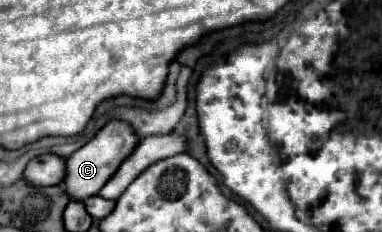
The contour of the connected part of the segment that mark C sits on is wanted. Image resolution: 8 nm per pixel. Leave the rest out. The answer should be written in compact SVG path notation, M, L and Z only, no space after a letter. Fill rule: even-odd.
M112 118L110 122L106 122L106 126L80 150L76 150L68 160L66 160L66 184L64 190L70 194L72 200L86 200L92 194L98 194L98 190L112 178L112 174L120 168L120 164L132 154L132 150L138 146L140 138L136 136L134 128L124 122L124 120L116 120ZM116 126L120 130L122 136L122 144L116 144Z

